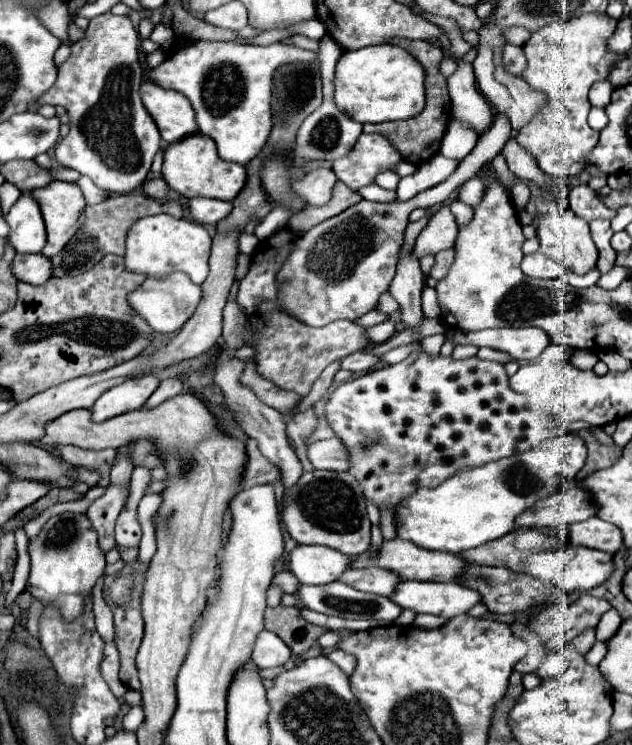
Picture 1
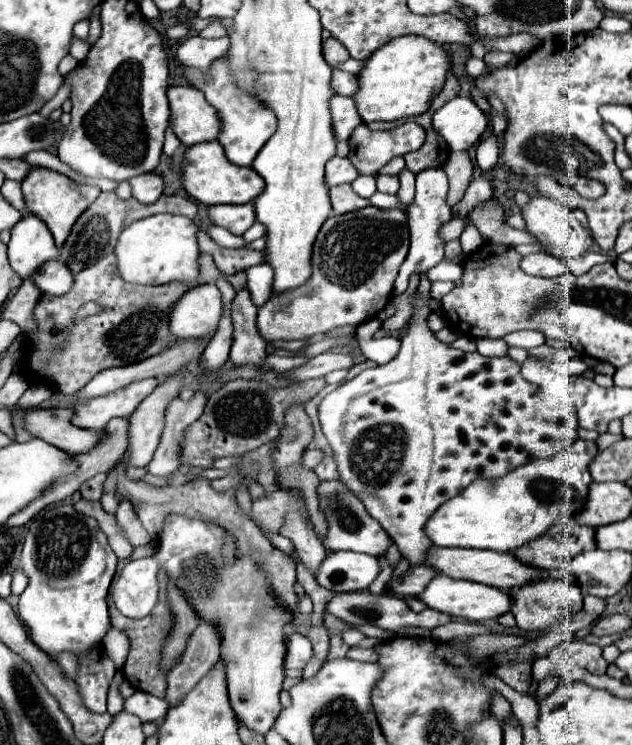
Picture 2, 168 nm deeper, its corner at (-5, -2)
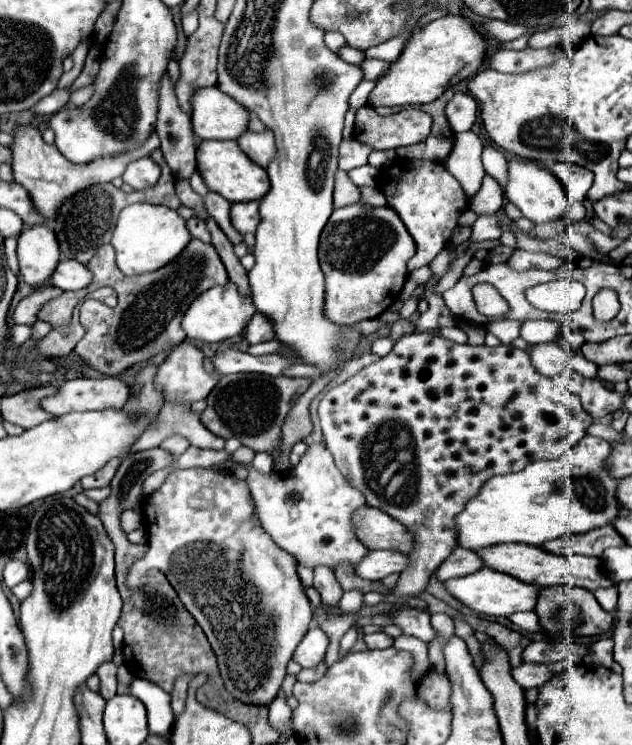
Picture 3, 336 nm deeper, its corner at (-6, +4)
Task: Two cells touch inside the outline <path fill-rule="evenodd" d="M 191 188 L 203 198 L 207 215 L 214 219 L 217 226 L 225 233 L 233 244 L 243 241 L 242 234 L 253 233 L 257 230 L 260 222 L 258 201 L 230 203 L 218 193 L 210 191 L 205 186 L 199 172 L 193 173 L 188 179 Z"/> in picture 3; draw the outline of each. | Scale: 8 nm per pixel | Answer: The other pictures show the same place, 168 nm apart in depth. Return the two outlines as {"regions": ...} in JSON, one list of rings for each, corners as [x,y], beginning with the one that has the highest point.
{"regions":[[[[199,172],[193,173],[191,179],[188,179],[191,184],[191,188],[197,192],[200,197],[203,198],[205,209],[207,209],[207,215],[210,219],[214,219],[217,226],[221,228],[221,231],[225,233],[233,244],[243,241],[242,234],[240,234],[235,228],[230,220],[230,208],[231,203],[224,199],[218,193],[210,191],[205,186],[203,178],[200,177]]],[[[258,201],[232,203],[230,208],[230,220],[240,234],[253,233],[260,222]]]]}

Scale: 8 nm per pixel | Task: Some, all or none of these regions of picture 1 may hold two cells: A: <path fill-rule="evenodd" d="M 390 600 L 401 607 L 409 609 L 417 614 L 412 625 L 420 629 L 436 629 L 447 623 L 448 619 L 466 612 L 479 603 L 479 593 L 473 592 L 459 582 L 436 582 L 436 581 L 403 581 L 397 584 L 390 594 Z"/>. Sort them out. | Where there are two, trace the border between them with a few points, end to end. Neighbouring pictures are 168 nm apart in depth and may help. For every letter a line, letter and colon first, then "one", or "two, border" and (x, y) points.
A: two, border (417, 614), (430, 613), (447, 620)

